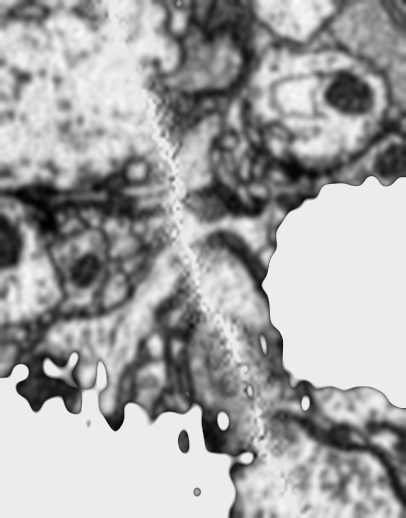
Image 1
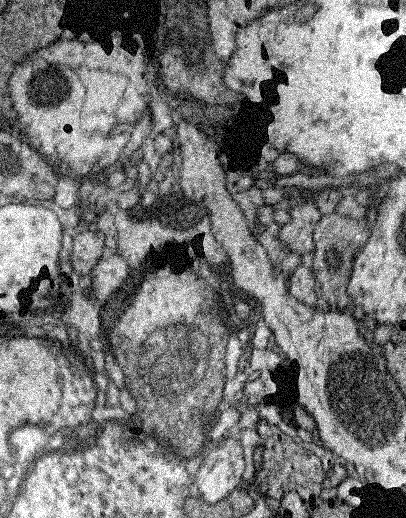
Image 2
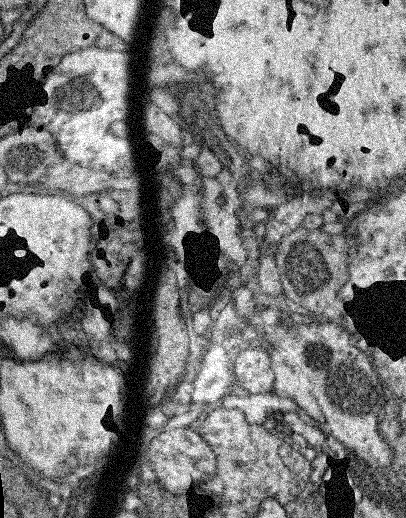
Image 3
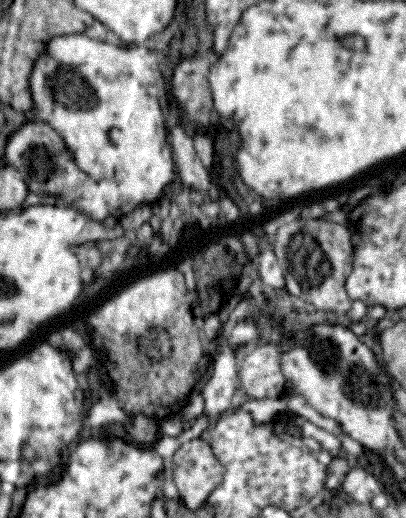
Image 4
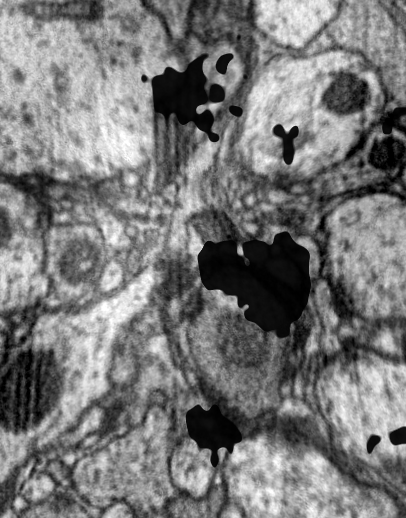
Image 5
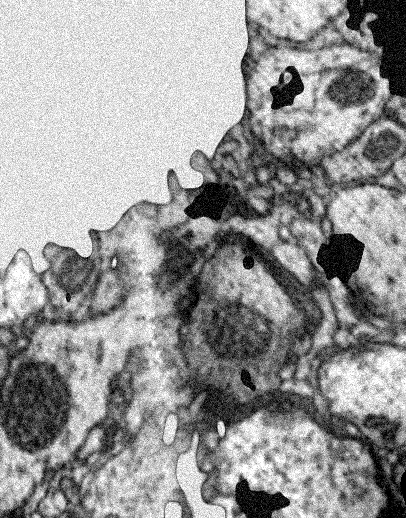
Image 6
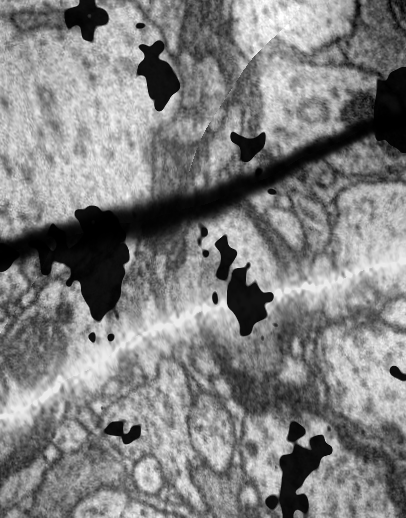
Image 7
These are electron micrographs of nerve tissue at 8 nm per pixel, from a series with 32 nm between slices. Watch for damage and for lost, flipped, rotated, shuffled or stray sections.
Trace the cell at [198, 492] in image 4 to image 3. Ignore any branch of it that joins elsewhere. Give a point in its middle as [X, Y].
[181, 458]

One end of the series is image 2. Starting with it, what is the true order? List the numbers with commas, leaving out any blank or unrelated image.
2, 1, 6, 5, 7, 3, 4

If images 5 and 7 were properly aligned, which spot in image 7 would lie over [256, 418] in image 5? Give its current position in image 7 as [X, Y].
[262, 385]

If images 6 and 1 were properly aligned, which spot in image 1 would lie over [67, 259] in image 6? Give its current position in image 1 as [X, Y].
[77, 258]

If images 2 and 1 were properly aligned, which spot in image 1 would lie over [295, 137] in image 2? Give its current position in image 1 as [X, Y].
[123, 142]

